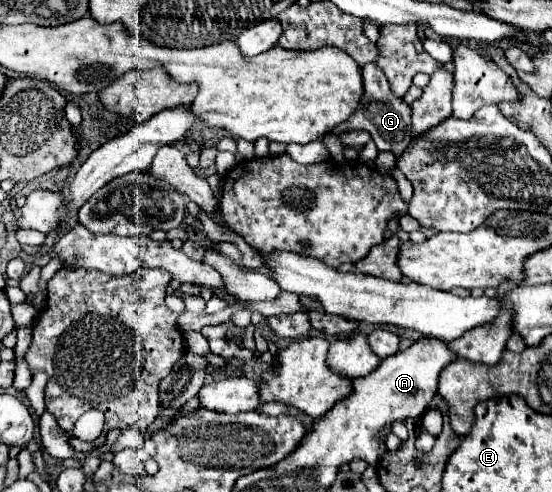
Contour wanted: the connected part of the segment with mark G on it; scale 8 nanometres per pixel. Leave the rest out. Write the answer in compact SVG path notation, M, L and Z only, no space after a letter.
M375 63L363 67L361 73L363 73L363 97L359 101L359 107L355 109L355 113L349 119L345 119L343 123L333 127L331 133L341 135L345 131L363 129L363 131L371 133L379 151L391 151L391 153L403 151L411 143L411 137L413 137L413 133L411 133L411 107L403 99L391 95L387 77L379 71L379 67Z

